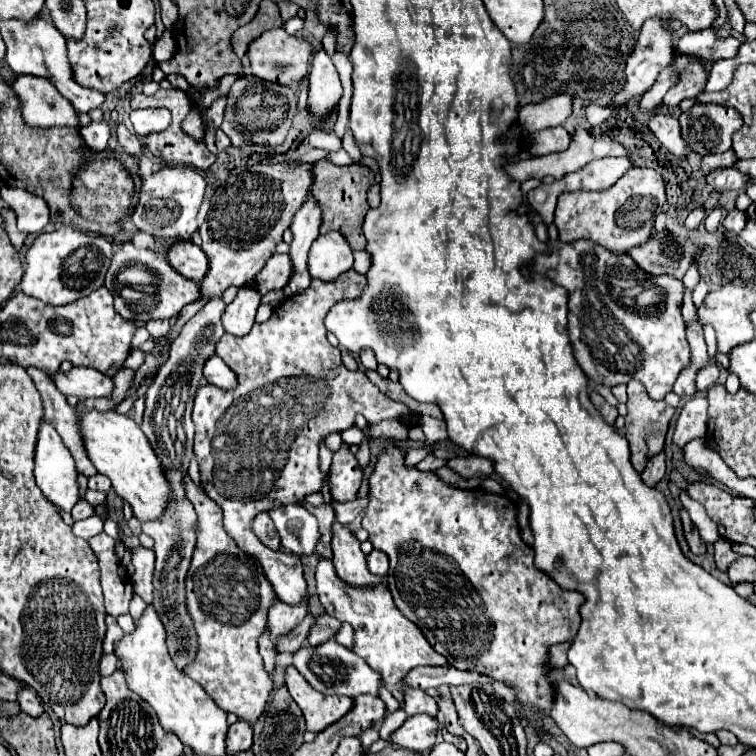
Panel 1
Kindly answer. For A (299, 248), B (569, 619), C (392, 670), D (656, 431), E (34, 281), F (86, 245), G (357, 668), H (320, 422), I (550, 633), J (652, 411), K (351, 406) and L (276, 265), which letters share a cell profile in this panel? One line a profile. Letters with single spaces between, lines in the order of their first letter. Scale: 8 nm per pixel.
A
B I
C
D J
E F
G
H K
L

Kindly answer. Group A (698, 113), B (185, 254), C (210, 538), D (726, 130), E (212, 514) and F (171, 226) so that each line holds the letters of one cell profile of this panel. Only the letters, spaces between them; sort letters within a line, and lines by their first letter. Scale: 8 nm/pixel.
A D
B
C E
F

